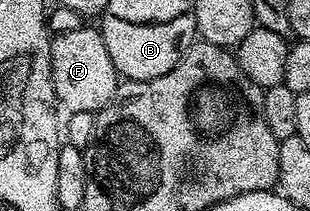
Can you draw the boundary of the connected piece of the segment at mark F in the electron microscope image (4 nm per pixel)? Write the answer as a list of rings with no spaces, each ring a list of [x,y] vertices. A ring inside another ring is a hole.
[[[90,25],[73,29],[73,33],[61,33],[51,40],[51,80],[55,98],[67,106],[68,112],[103,110],[119,88],[121,76],[105,49],[102,30],[95,31]]]

